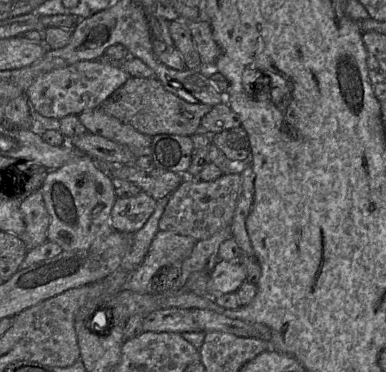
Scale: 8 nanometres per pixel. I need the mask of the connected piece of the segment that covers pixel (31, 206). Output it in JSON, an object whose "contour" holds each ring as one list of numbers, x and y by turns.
{"contour":[[41,188,22,201,19,206,26,225,24,235,19,238,28,249,42,245,47,241,50,215,44,204]]}

